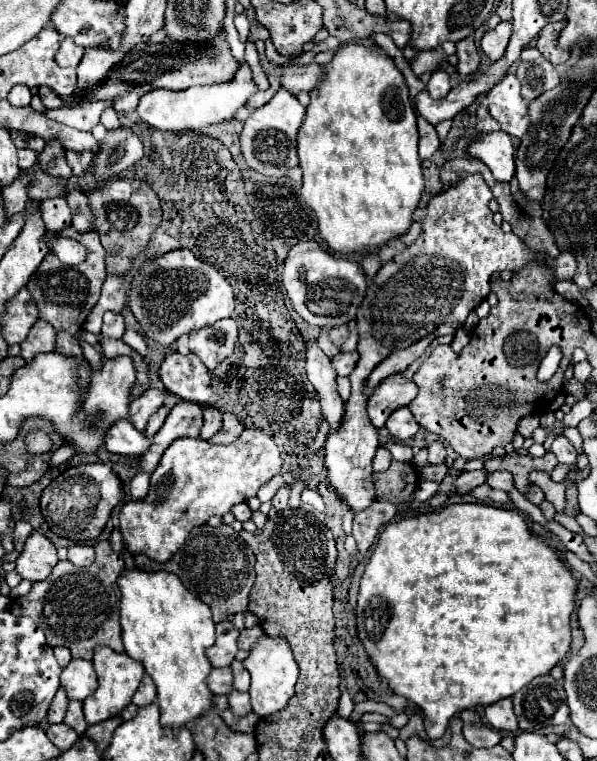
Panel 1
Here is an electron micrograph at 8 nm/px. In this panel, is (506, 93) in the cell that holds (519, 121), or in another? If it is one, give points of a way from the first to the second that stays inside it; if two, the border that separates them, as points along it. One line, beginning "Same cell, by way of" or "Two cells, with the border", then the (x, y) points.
Same cell, by way of (512, 108)

